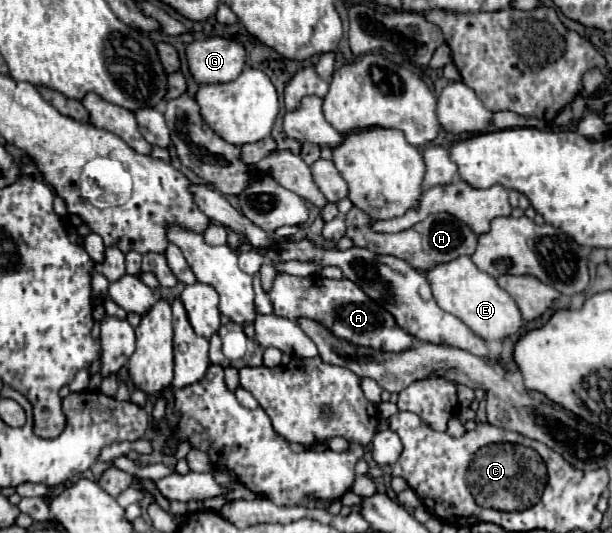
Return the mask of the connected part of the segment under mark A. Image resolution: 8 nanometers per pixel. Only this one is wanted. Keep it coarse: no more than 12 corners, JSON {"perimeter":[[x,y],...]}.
{"perimeter":[[278,274],[274,314],[328,326],[358,346],[414,338],[352,280]]}

